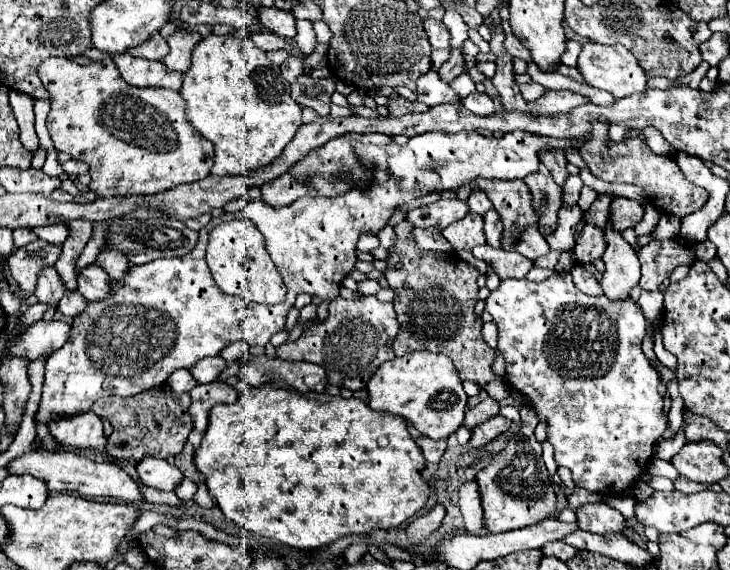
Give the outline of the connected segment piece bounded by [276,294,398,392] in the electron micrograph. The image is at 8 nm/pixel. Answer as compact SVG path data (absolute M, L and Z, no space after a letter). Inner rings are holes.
M364 294L356 300L336 298L336 302L330 302L330 306L328 306L328 316L318 326L308 328L296 342L280 344L276 348L276 356L284 358L284 360L304 360L304 362L318 364L326 370L328 384L356 392L356 390L366 388L368 380L380 368L382 362L394 358L392 342L394 342L396 334L398 334L398 320L396 320L396 312L394 312L392 304L384 304L376 296L364 296Z

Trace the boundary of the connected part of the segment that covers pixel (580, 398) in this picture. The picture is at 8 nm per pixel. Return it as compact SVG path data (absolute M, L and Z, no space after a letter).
M566 272L552 274L538 284L526 278L502 280L486 298L486 312L494 316L500 330L498 350L506 360L502 380L520 392L530 402L538 420L546 424L556 464L572 470L576 486L598 494L628 492L636 486L638 476L646 472L652 460L654 444L666 430L662 398L656 390L660 376L642 352L646 320L640 306L634 300L612 302L606 296L586 296Z

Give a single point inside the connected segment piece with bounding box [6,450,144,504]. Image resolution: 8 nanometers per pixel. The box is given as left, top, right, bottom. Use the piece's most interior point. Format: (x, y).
(63, 472)

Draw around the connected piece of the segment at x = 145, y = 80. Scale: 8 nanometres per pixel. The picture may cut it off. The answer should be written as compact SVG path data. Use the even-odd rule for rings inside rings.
M128 52L116 54L114 64L118 66L122 78L138 88L148 88L148 86L162 86L162 88L172 88L180 90L184 74L182 72L170 72L164 62L152 62L144 58L130 56Z

